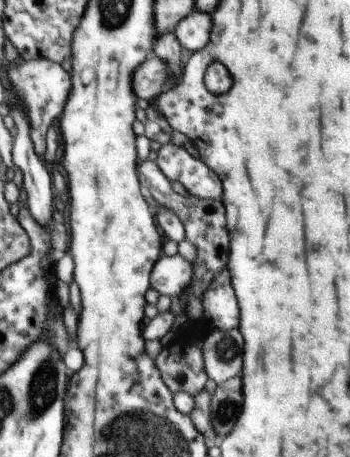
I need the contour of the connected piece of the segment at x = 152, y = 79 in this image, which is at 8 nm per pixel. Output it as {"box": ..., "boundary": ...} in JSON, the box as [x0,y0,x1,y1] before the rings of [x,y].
{"box":[133,53,167,102],"boundary":[[[151,53],[135,71],[133,71],[133,91],[136,97],[147,99],[147,102],[153,101],[157,95],[161,94],[161,87],[167,81],[167,65]]]}

